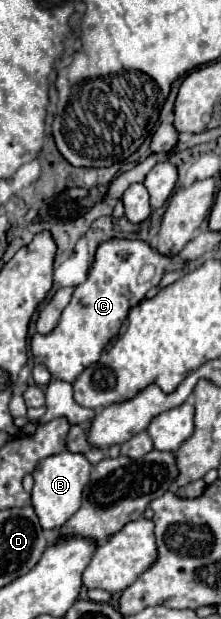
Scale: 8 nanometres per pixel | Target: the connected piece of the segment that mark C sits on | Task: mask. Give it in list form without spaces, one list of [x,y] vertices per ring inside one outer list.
[[[113,238],[103,242],[97,248],[95,262],[87,280],[75,288],[69,306],[63,310],[59,326],[47,336],[33,336],[31,350],[35,362],[45,364],[53,378],[73,384],[87,366],[99,360],[107,342],[119,332],[129,308],[137,306],[145,298],[147,290],[159,284],[169,262],[169,256],[159,254],[155,248],[141,240]]]

